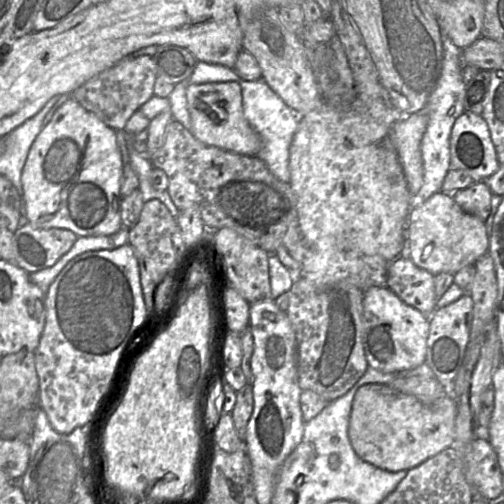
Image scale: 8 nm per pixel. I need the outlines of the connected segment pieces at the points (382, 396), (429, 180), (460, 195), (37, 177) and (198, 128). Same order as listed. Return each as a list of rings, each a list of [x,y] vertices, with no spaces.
[[[366,384],[358,389],[353,400],[349,438],[362,460],[391,472],[409,470],[455,445],[457,410],[452,395],[424,403],[388,385]]]
[[[443,36],[442,71],[424,108],[428,118],[427,127],[421,140],[423,162],[423,184],[413,196],[413,205],[422,203],[441,191],[443,181],[450,170],[450,135],[456,119],[465,112],[465,83],[462,78],[463,62],[459,49],[449,38]]]
[[[478,181],[463,190],[455,191],[452,198],[462,210],[485,223],[491,212],[492,195],[487,183]]]
[[[68,99],[56,110],[50,122],[37,135],[22,170],[21,182],[29,223],[41,229],[67,229],[78,237],[115,234],[123,227],[120,216],[123,166],[116,131],[95,114],[83,108],[75,99]]]
[[[238,83],[189,84],[186,99],[191,118],[190,132],[198,141],[243,156],[256,156],[259,153],[261,138],[244,117],[242,92]]]

